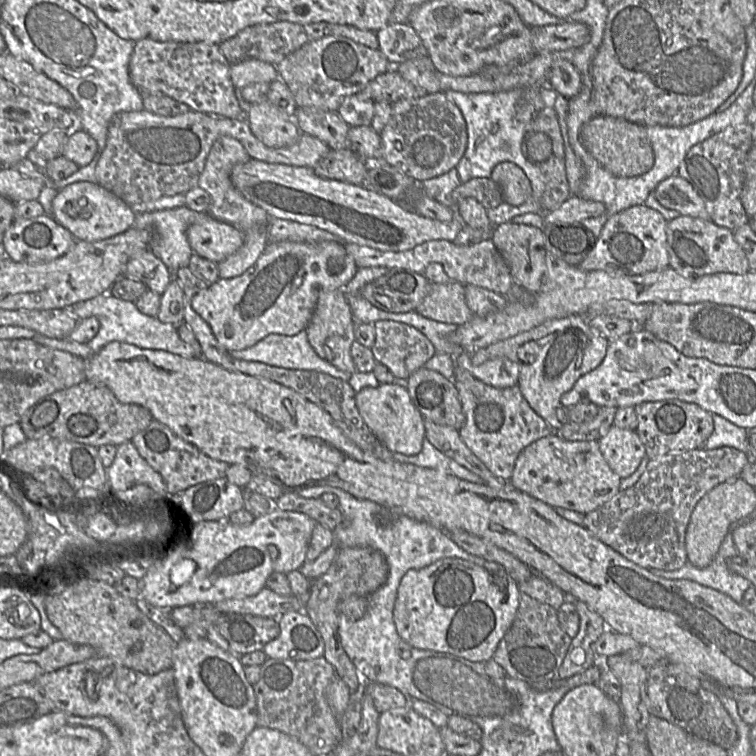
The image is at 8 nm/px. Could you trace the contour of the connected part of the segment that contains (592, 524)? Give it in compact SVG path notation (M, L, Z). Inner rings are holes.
M729 446L716 449L701 447L679 454L649 459L639 480L631 487L620 490L597 509L585 514L583 526L595 538L642 568L677 570L687 562L685 535L690 516L698 501L717 485L739 477L750 461L751 458L747 453Z

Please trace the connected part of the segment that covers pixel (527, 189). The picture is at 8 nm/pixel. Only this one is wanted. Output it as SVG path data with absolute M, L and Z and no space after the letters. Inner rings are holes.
M499 163L492 170L490 179L500 187L503 202L512 206L522 205L532 194L532 187L528 177L514 163Z

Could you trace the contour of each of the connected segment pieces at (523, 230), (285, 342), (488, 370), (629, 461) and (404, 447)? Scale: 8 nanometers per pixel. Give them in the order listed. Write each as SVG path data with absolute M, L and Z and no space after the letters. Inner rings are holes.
M507 222L495 226L490 239L509 266L515 284L536 294L545 280L547 250L542 229L530 225Z
M306 331L293 336L269 334L250 348L231 351L239 360L261 362L270 366L310 370L348 382L351 374L320 358L308 342Z
M460 352L454 358L455 366L468 370L475 378L479 379L485 384L501 389L517 385L519 377L518 364L507 358L502 357L491 359L478 366L474 366L471 363L470 352Z
M613 425L598 443L609 467L621 479L633 474L646 455L645 446L636 430Z
M380 384L366 387L356 393L357 409L377 439L392 453L417 455L425 439L424 417L412 403L406 387L397 384Z

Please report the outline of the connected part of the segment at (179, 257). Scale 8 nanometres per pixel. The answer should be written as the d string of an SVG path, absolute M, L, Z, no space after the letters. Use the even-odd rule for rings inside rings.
M183 206L136 214L134 226L152 231L150 249L169 268L174 279L174 274L180 268L188 267L190 258L194 253L187 238L187 229L190 225L207 220L210 217L212 216L209 213L195 212L188 207Z

